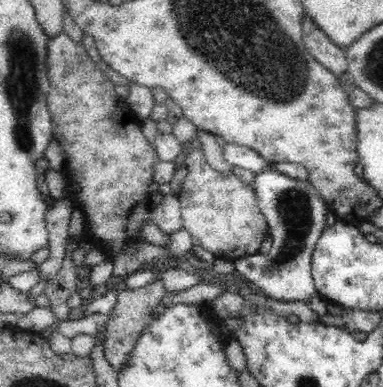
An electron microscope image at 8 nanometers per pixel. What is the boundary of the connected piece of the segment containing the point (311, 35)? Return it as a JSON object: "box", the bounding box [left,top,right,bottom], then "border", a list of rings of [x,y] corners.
{"box":[302,16,348,79],"border":[[[307,16],[302,18],[302,26],[303,39],[307,52],[319,64],[331,70],[333,75],[341,79],[344,73],[348,71],[346,53],[337,47],[337,45],[333,44]]]}

